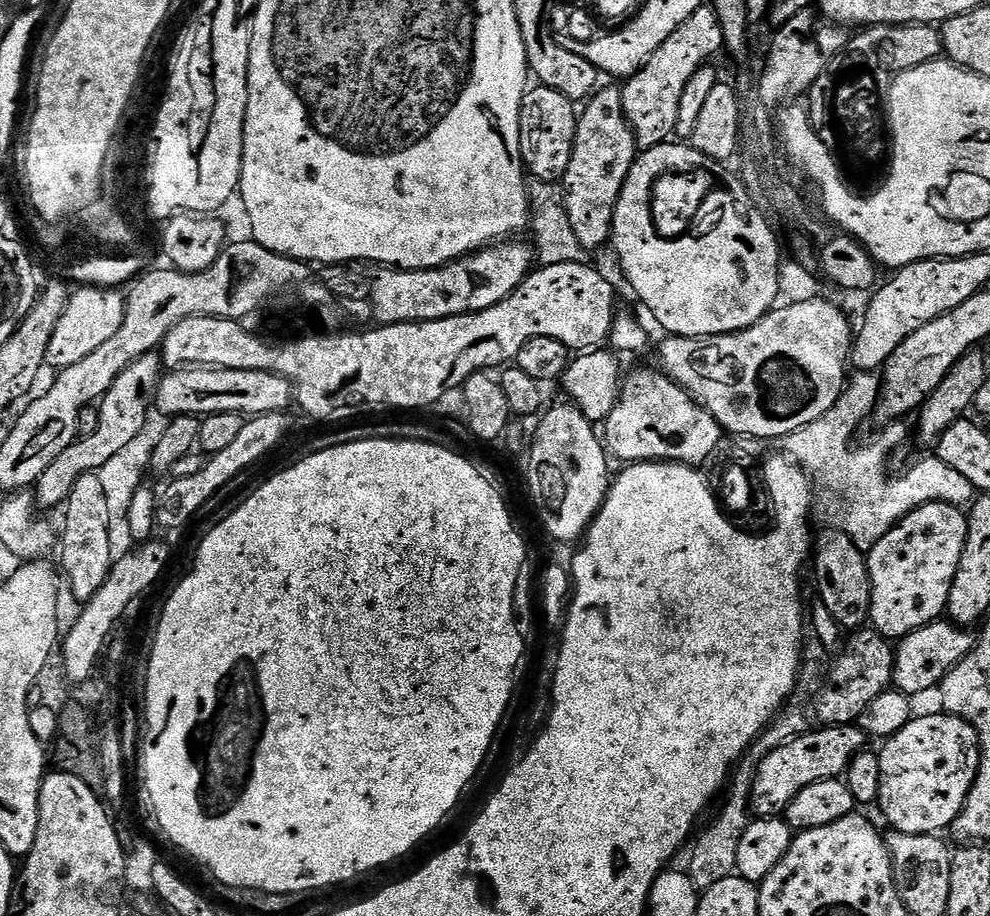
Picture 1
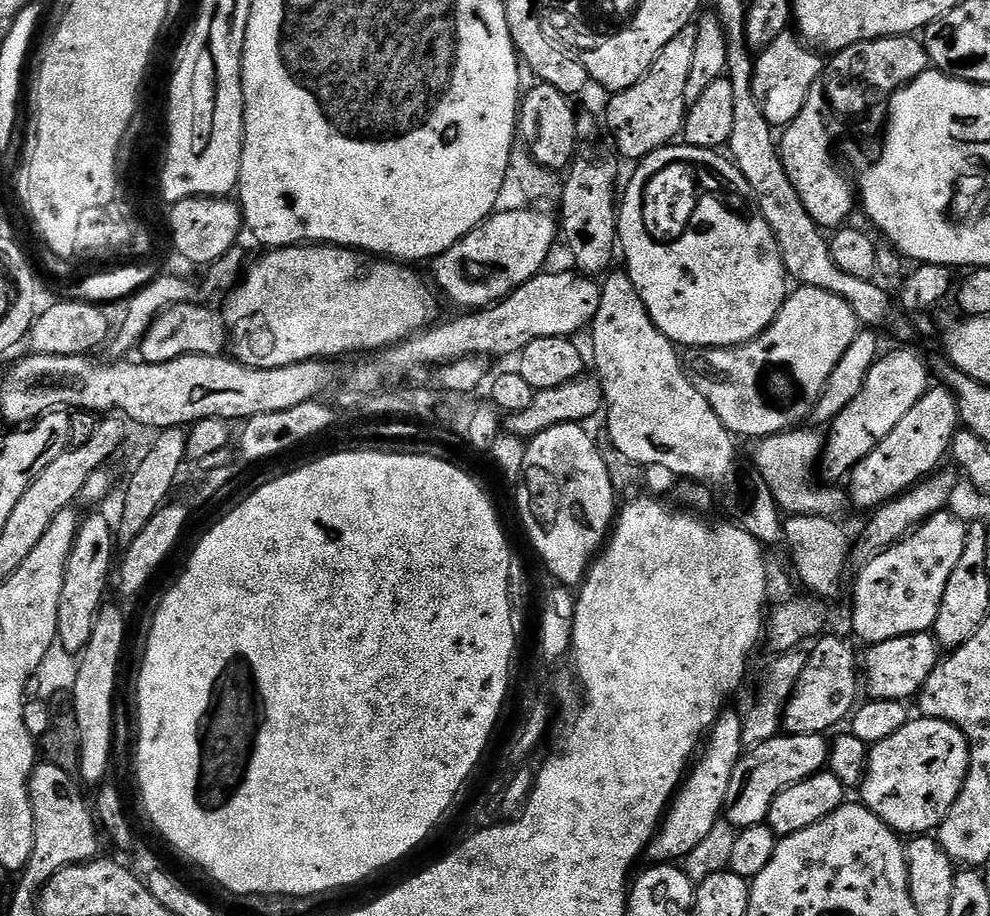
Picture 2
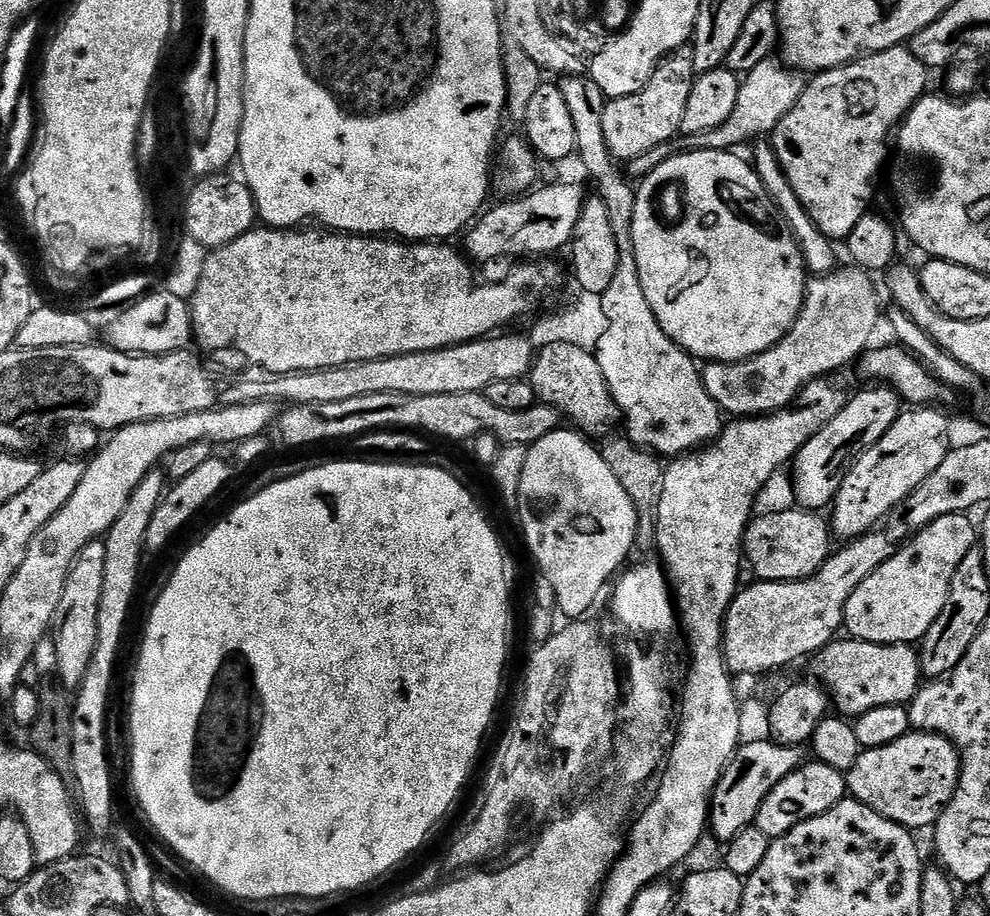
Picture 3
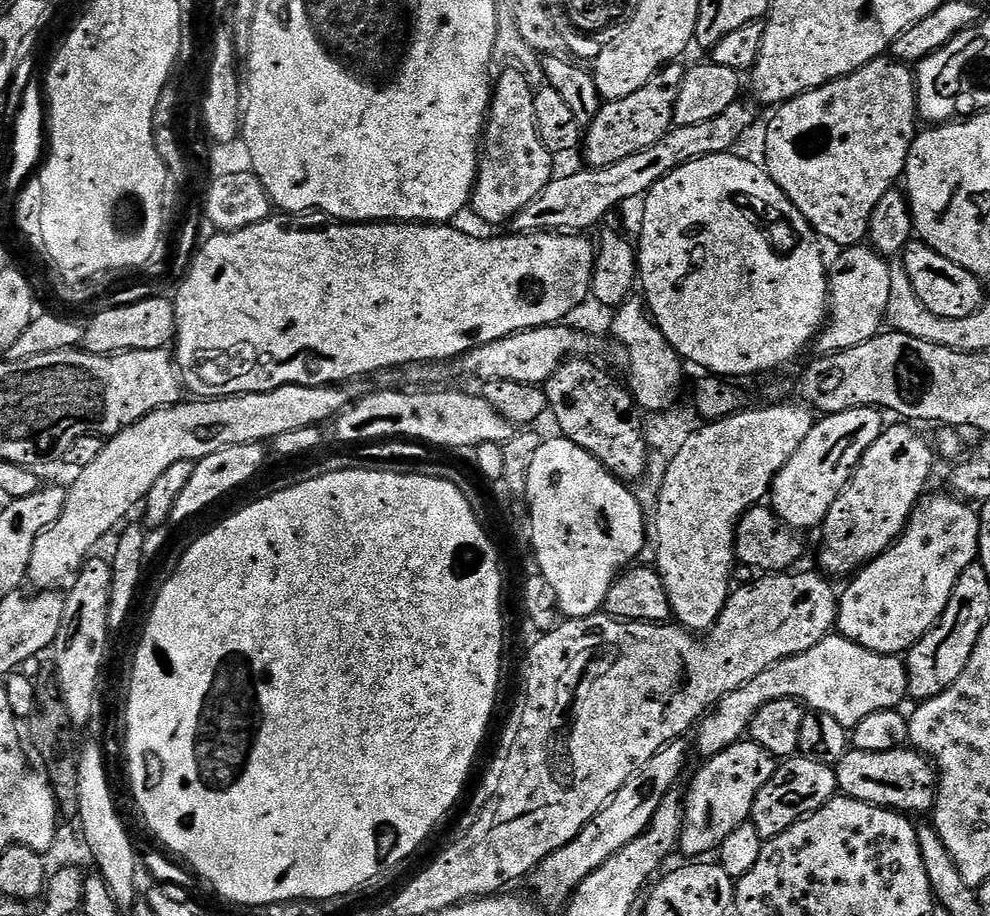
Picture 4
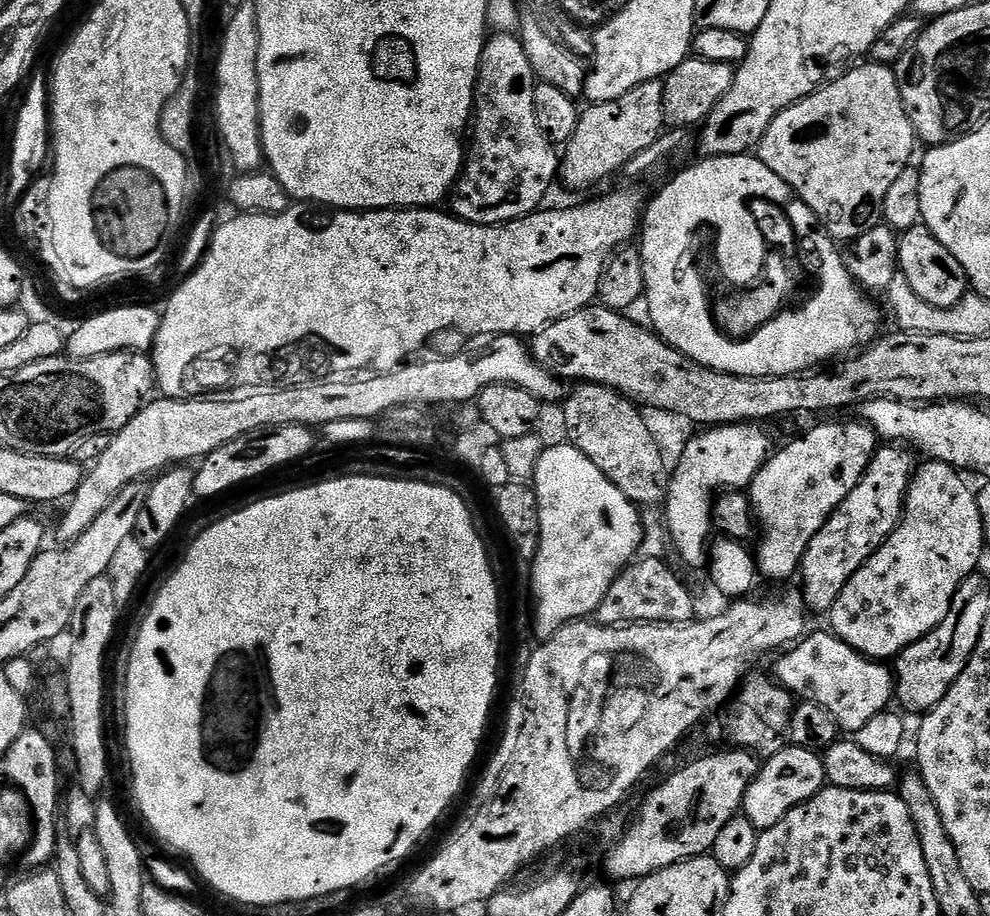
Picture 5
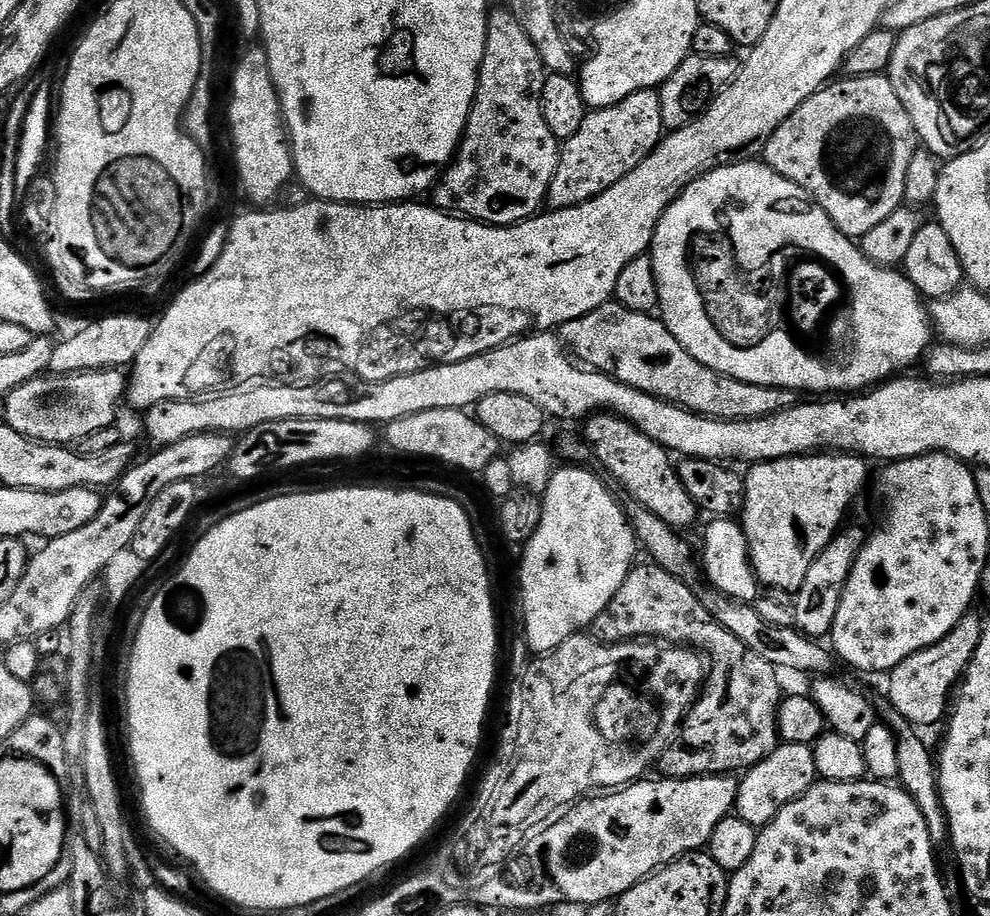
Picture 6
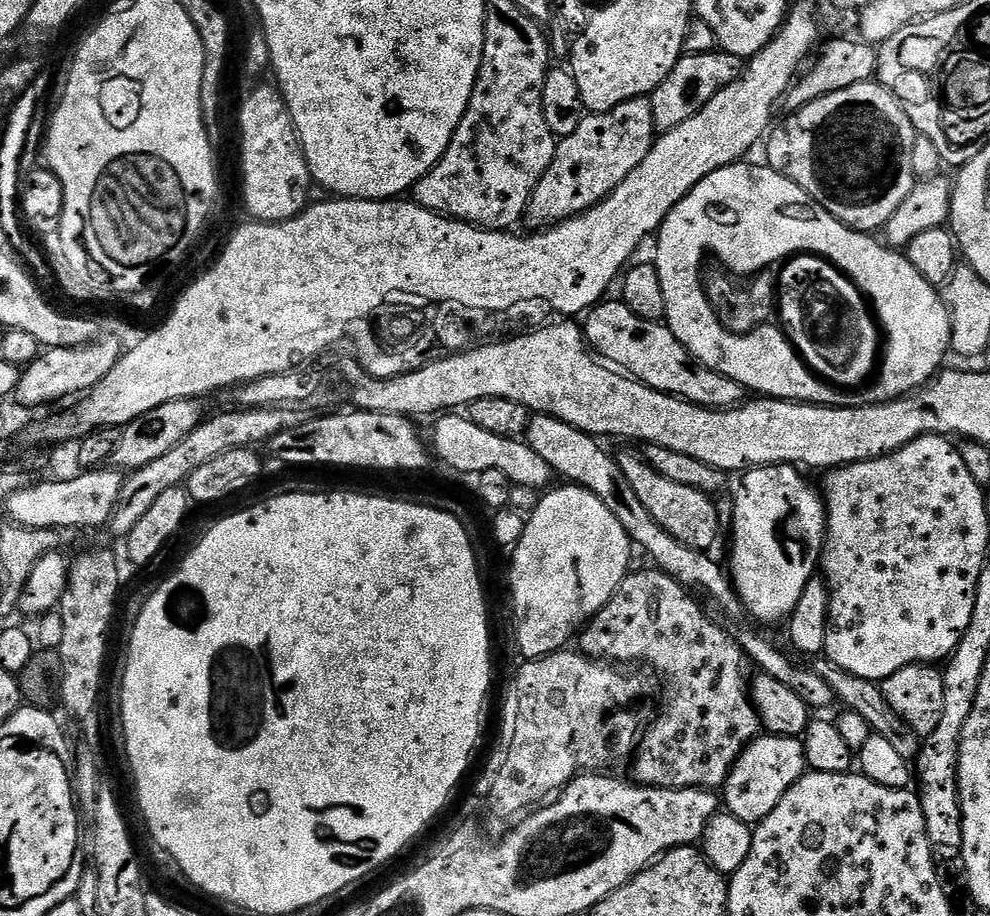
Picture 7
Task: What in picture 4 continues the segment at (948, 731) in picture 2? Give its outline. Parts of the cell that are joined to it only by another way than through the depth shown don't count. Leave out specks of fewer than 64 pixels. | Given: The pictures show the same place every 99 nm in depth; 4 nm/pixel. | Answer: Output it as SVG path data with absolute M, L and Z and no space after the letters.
M908 746L886 750L885 752L867 752L866 750L852 748L834 767L837 789L852 800L877 804L879 808L890 808L901 814L931 813L933 811L938 787L938 773L931 759L919 750L913 750Z

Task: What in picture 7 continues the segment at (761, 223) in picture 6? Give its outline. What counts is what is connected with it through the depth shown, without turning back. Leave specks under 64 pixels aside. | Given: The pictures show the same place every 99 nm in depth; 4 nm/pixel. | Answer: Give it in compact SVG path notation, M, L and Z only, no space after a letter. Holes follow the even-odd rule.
M741 162L731 164L722 170L714 170L662 222L660 231L655 237L656 257L654 263L658 270L658 278L662 278L662 295L666 298L666 314L664 320L668 329L686 346L686 350L700 364L705 364L710 370L718 370L726 374L726 378L734 378L746 390L754 391L764 398L774 400L794 400L802 404L821 404L823 408L856 408L860 404L886 404L917 388L924 387L945 363L944 355L949 355L952 343L952 319L944 297L938 291L937 285L926 282L918 270L908 261L903 251L897 250L887 243L881 242L875 235L860 232L843 224L834 214L827 212L816 199L802 186L798 186L781 172L756 164ZM704 245L708 250L714 250L717 259L724 264L725 269L732 274L755 274L764 271L768 260L776 261L776 256L784 256L784 252L792 252L792 248L821 248L828 256L836 256L872 296L876 296L876 304L880 304L880 316L884 316L884 324L888 324L888 332L892 332L892 349L888 355L888 365L880 384L872 388L872 392L864 392L864 396L847 396L845 392L832 392L832 388L824 388L824 384L816 384L804 368L800 368L800 360L788 352L788 344L776 336L776 332L764 334L756 344L754 352L736 352L736 358L724 368L724 344L728 336L720 332L720 324L712 320L712 312L708 312L708 304L704 304L704 296L700 296L700 284L696 284L696 264L700 264L700 252Z

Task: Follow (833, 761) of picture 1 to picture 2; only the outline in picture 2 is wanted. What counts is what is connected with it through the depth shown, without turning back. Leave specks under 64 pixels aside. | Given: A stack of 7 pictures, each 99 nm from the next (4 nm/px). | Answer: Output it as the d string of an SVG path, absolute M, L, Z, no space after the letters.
M781 734L762 742L756 748L747 749L734 766L734 774L730 778L726 819L737 830L765 823L770 806L782 789L810 778L815 772L825 771L829 747L829 741L821 734Z

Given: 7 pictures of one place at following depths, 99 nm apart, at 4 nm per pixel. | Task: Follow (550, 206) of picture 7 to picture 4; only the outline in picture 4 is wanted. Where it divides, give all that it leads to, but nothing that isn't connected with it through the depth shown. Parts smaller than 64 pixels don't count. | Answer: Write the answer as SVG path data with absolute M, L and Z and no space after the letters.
M673 62L661 68L650 82L646 82L646 86L642 86L642 90L634 90L634 94L626 94L626 98L601 103L599 114L587 125L582 140L582 153L591 167L605 168L614 162L622 162L622 158L630 158L630 154L638 154L638 150L654 146L654 142L667 134L673 127L674 106L684 81L686 68L682 65Z

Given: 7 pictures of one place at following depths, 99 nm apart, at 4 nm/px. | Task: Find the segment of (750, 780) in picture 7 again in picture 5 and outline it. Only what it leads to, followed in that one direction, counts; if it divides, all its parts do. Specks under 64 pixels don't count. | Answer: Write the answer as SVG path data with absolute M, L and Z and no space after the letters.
M789 746L767 757L744 795L742 814L756 829L763 830L782 822L790 810L814 798L825 787L824 762L809 748Z

